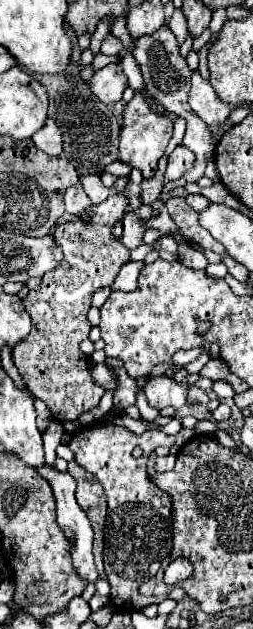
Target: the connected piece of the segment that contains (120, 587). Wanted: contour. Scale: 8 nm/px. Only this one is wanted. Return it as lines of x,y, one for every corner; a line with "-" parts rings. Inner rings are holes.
100,422
100,428
78,430
68,442
76,456
74,460
100,480
108,498
108,516
104,528
104,568
110,582
112,604
122,612
136,612
154,602
154,598
144,598
138,592
138,586
144,582
144,578
154,576
162,560
172,552
172,498
166,496
166,492
148,478
148,456
158,447
170,448
182,442
184,445
194,436
193,430
185,428
178,436
164,434
160,430
148,430
136,436
128,428
-
134,446
144,450
140,460
132,456

